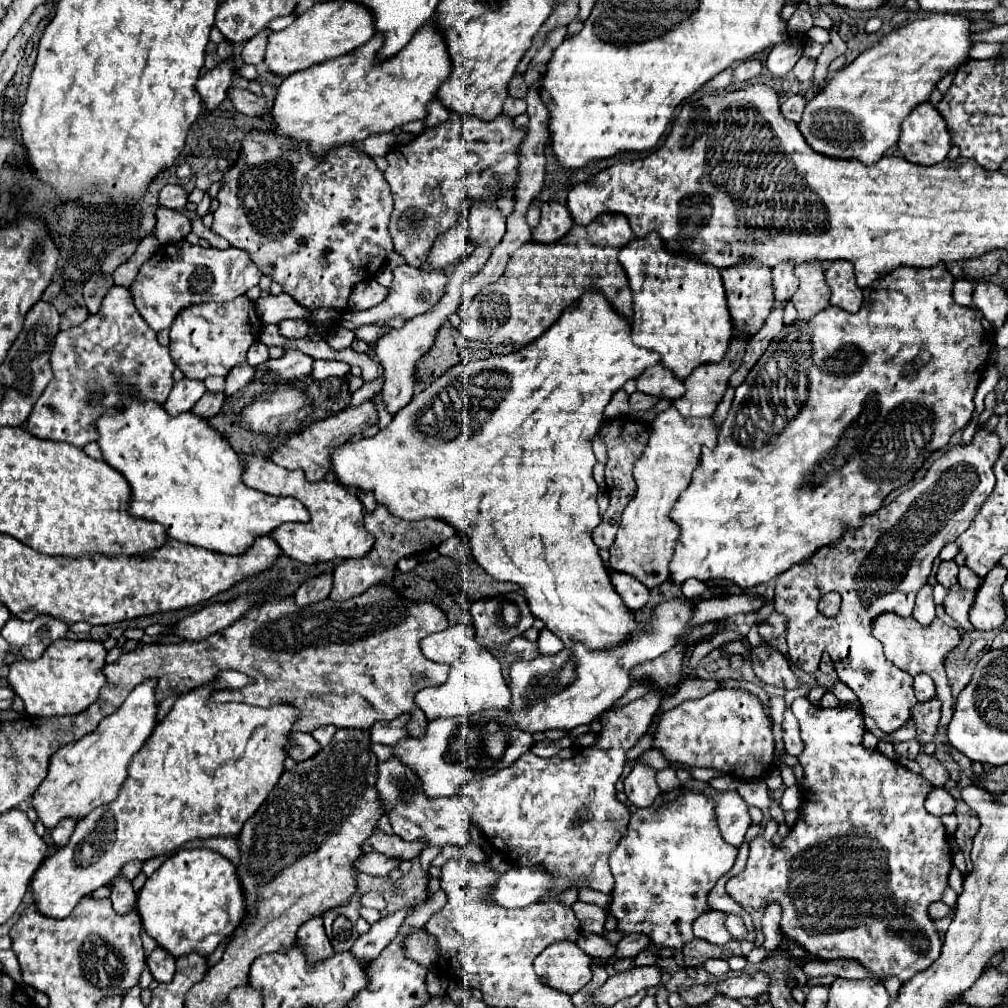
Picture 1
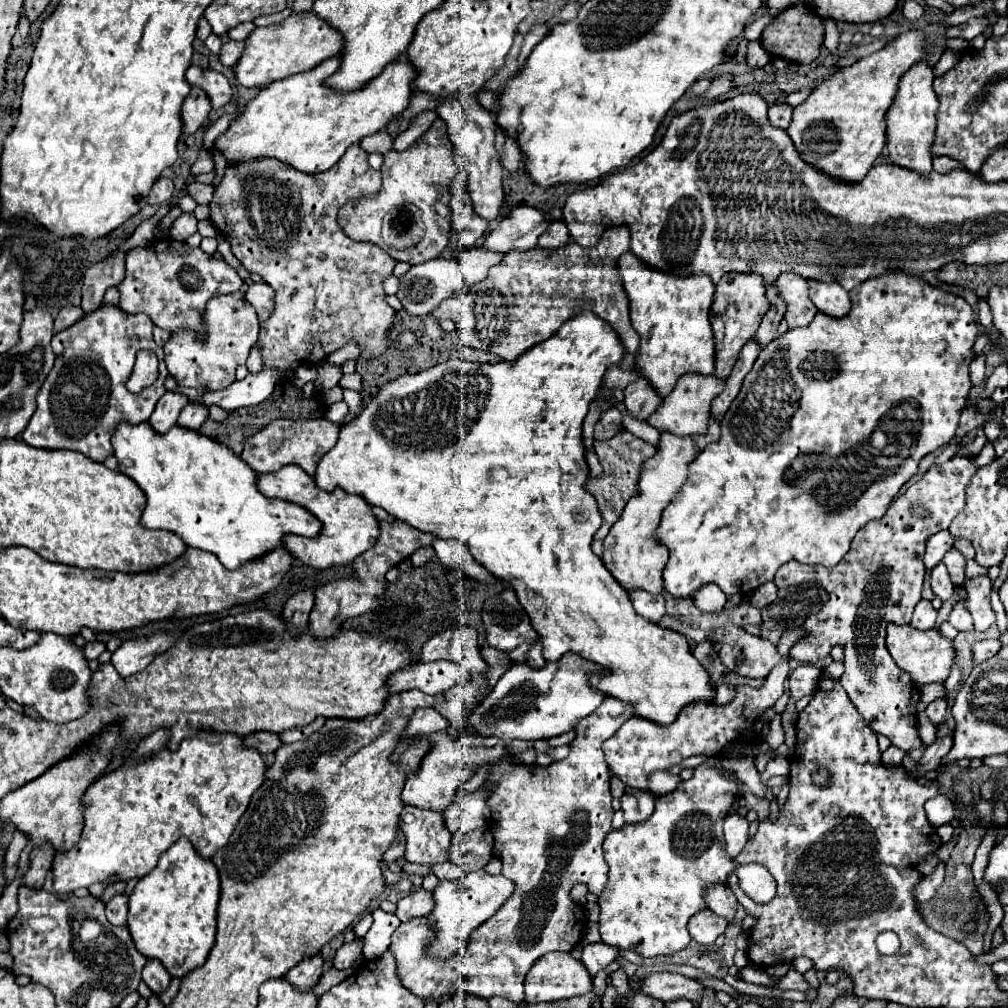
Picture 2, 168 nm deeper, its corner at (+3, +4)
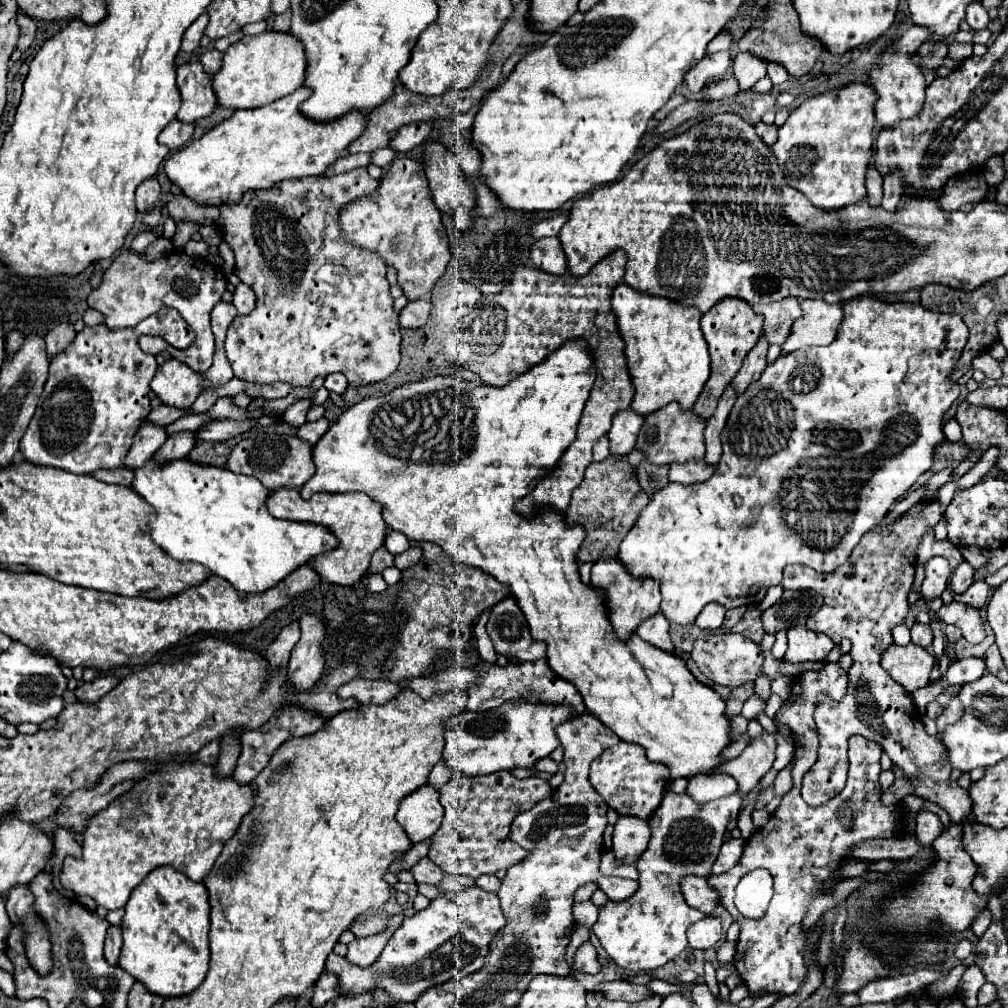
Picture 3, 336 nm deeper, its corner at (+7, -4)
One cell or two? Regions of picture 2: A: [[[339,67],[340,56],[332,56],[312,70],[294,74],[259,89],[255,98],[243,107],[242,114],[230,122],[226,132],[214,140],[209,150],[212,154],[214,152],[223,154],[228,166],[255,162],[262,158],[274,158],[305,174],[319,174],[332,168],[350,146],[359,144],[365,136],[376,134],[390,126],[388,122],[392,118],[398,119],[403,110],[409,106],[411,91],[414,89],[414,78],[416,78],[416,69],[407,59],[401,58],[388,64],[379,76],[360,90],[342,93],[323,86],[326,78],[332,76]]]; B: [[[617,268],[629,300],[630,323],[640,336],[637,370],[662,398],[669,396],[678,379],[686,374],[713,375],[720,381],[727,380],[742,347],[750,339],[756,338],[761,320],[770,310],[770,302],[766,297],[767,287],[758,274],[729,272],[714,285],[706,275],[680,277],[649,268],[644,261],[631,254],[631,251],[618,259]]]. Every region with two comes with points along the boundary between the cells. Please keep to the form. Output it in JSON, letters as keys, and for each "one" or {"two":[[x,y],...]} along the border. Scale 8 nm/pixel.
{"A":"one","B":{"two":[[715,285],[708,312],[714,344],[713,374]]}}

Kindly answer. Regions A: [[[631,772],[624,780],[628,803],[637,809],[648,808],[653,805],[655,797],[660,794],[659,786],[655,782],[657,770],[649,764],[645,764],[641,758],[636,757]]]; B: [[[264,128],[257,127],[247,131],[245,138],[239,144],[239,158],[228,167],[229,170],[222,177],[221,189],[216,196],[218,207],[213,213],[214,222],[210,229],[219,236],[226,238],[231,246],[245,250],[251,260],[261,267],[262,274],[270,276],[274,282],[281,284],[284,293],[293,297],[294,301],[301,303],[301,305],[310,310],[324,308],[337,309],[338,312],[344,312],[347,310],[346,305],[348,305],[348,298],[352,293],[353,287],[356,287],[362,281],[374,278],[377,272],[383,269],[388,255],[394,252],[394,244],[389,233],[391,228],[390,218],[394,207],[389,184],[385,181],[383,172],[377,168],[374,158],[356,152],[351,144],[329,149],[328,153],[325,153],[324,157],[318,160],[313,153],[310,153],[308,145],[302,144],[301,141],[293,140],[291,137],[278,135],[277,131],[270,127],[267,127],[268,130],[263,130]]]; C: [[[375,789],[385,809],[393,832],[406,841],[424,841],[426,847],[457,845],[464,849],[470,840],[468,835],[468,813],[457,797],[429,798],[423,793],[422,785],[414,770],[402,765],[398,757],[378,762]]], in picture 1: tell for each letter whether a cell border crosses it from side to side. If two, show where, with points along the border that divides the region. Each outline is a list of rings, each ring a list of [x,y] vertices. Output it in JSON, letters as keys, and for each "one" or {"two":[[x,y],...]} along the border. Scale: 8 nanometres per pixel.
{"A":"one","B":"one","C":"one"}

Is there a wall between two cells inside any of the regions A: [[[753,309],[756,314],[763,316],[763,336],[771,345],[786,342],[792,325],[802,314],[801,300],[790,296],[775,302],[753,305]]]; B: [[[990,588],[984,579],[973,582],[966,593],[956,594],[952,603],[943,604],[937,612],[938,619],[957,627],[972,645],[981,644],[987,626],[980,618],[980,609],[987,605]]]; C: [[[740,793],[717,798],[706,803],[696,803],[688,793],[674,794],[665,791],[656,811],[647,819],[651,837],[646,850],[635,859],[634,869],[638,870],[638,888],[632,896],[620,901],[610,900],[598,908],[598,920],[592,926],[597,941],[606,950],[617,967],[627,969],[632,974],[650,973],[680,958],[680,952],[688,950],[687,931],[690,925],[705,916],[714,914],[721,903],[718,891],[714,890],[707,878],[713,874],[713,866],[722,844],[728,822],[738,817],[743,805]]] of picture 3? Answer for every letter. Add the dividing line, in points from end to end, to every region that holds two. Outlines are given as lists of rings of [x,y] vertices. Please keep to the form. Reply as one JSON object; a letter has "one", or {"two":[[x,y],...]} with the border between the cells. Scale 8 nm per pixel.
{"A":"one","B":{"two":[[954,599],[967,603],[979,609]]},"C":{"two":[[706,879],[701,876],[687,876],[680,883],[683,898],[692,907],[705,915]]}}

